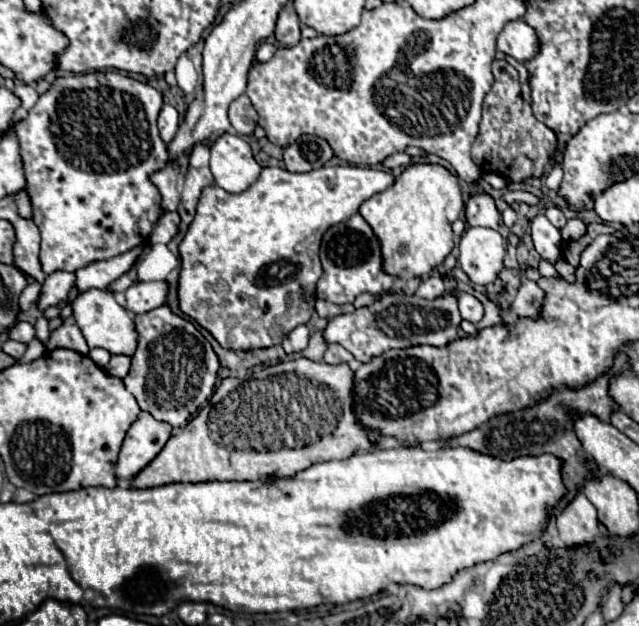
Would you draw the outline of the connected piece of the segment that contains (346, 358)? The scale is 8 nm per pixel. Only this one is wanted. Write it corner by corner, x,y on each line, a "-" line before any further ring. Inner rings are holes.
329,344
327,352
325,352
325,362
327,364
353,364
353,354
349,354
343,346
337,344

